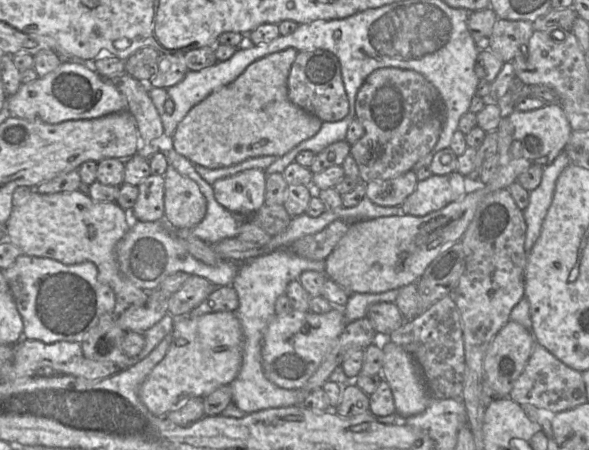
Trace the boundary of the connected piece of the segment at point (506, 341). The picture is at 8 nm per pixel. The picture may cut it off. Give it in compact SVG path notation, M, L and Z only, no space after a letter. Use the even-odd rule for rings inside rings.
M509 320L494 336L484 359L484 381L496 391L500 397L508 397L516 380L523 372L536 341L533 334L521 324Z

